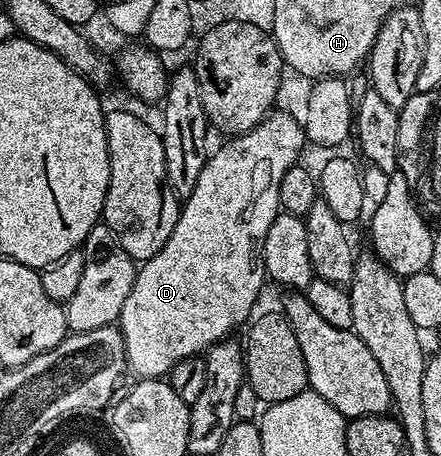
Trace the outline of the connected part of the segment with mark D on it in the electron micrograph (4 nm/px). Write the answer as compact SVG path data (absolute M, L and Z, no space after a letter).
M274 111L267 115L252 131L239 133L223 141L226 142L215 153L213 150L207 156L206 165L200 171L200 179L196 179L196 187L192 187L192 195L181 202L176 227L172 231L172 235L168 235L168 243L164 243L164 247L160 247L160 251L156 251L156 255L152 255L152 259L141 262L140 268L134 274L132 291L128 291L128 299L124 299L124 307L122 308L122 314L118 316L117 324L121 328L122 338L124 339L126 364L129 372L131 374L135 373L133 375L135 378L165 378L170 369L176 367L176 363L180 363L185 357L197 357L205 354L206 350L212 348L213 345L217 345L219 341L227 340L233 334L230 332L237 325L243 324L242 326L245 326L251 320L252 314L255 312L254 304L257 303L258 296L262 293L262 284L267 284L266 269L262 266L264 235L268 235L268 227L272 227L272 219L276 219L276 215L280 211L278 204L280 179L284 179L284 171L288 171L294 165L299 164L301 157L298 156L301 155L302 148L307 148L306 130L303 122L296 120L292 115Z

